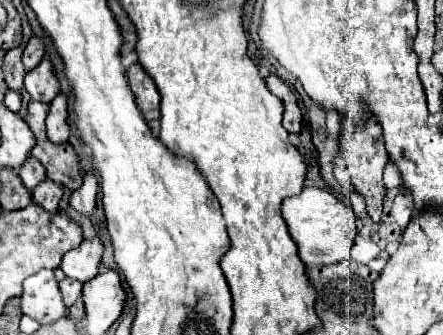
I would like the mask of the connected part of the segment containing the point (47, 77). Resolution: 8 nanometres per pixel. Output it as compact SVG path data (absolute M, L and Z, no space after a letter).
M44 57L38 67L30 69L30 71L26 73L24 85L26 85L28 93L32 95L32 99L36 99L36 101L50 103L50 101L58 95L58 91L60 91L60 81L56 79L54 67L52 67L52 63L50 63L48 57Z

